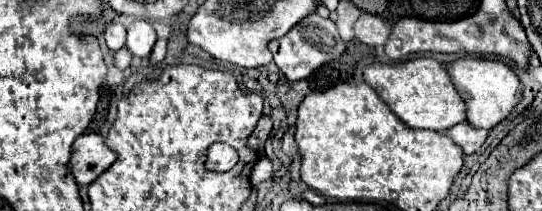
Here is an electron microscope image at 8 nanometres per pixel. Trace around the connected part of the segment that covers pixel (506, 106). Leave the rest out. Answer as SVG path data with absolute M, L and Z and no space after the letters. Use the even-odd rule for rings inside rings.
M465 56L447 64L447 72L457 92L463 96L463 102L467 106L467 122L475 128L485 128L485 130L495 128L501 120L505 120L511 114L511 110L521 100L523 84L519 76L501 60Z

